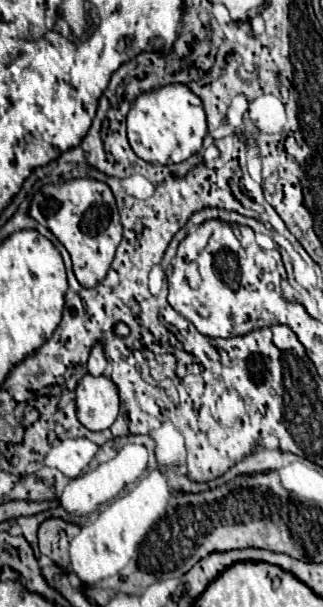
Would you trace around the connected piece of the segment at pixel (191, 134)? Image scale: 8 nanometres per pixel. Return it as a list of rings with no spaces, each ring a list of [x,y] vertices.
[[[170,84],[160,90],[140,94],[128,112],[130,146],[146,162],[176,164],[188,160],[202,148],[202,138],[206,132],[208,128],[202,102],[182,84]]]

